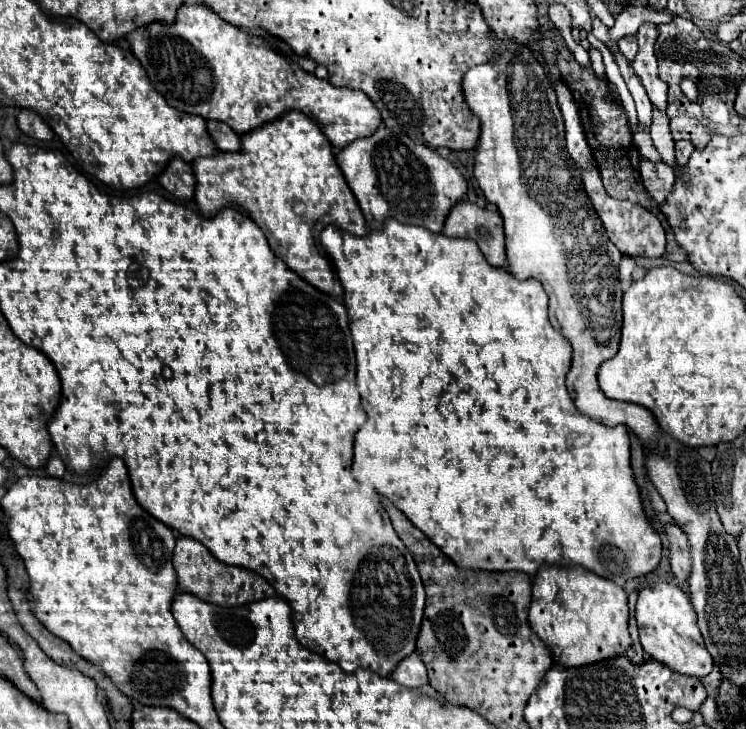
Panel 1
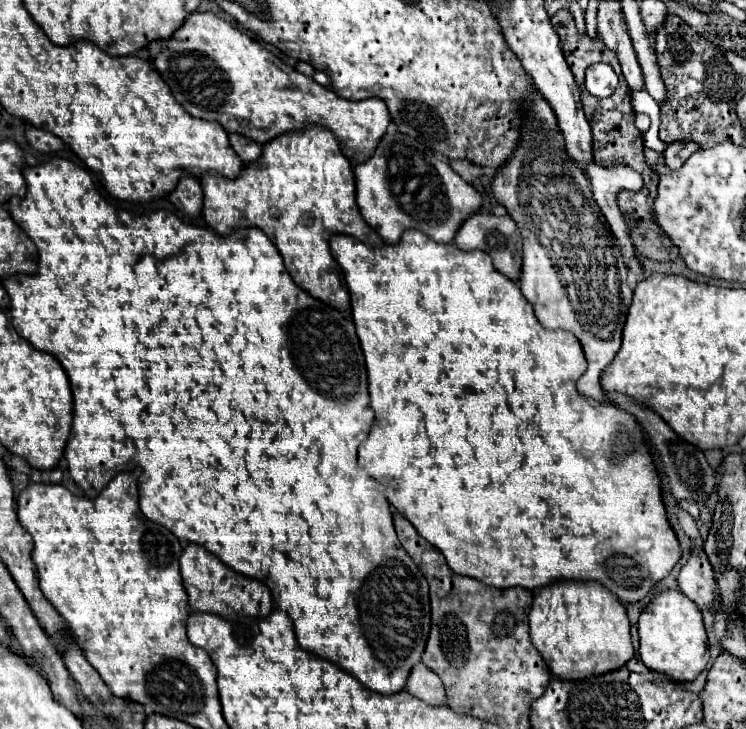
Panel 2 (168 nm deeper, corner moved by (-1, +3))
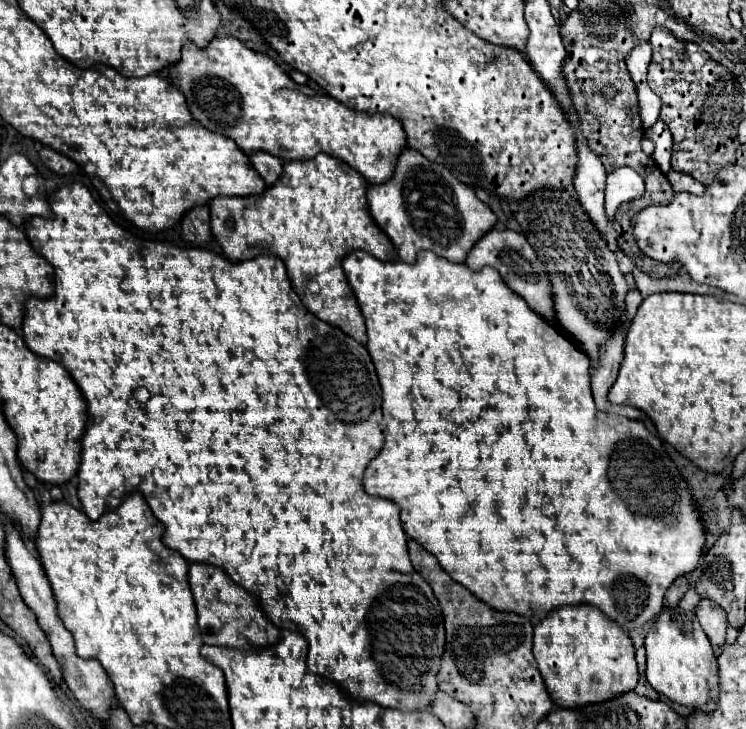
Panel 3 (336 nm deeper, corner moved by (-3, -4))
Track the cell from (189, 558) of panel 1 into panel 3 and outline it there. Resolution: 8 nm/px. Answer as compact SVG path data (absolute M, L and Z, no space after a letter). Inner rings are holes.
M192 563L188 571L188 583L194 595L196 611L198 611L198 625L202 631L202 639L208 645L228 645L246 649L244 645L272 645L280 637L280 629L270 623L254 595L250 591L244 591L244 587L238 587L232 583L232 579L214 565L206 563Z

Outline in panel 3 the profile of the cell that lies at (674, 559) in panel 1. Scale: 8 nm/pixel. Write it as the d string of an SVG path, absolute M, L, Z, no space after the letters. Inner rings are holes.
M702 597L700 603L696 605L694 613L696 613L702 629L706 631L708 639L712 641L712 645L722 645L724 637L726 637L726 629L728 629L726 611L722 611L722 607L712 603L710 599Z

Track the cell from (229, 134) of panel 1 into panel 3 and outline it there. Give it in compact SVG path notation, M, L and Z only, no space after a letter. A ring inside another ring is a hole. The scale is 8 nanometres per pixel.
M256 151L254 155L250 155L250 163L252 163L252 167L254 167L256 171L260 171L260 177L262 177L268 185L272 185L272 183L280 177L280 173L282 173L282 161L278 163L276 157L266 155L264 151Z

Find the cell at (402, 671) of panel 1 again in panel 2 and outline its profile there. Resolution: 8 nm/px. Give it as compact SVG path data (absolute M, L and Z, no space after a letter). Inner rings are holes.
M422 662L416 664L416 668L412 670L406 690L430 706L446 706L446 690L440 676L428 672Z

